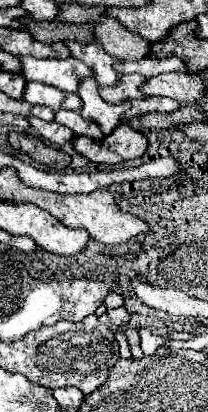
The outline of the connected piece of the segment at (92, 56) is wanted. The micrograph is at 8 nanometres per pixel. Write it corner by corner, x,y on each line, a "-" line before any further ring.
64,42
74,58
80,58
88,68
92,68
92,74
100,86
114,86
118,82
118,74
114,72
114,64
118,62
110,54
106,54
100,44
78,44
78,42

